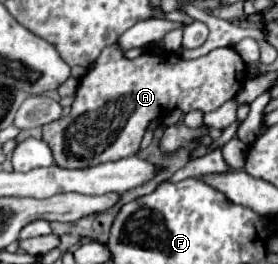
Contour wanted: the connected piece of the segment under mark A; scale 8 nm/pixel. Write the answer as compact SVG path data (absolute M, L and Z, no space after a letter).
M111 45L101 51L99 59L79 79L71 113L43 125L43 141L47 141L47 145L51 147L55 163L65 169L83 169L107 161L117 161L139 151L139 143L151 121L167 117L167 113L173 109L181 109L183 113L189 113L193 109L199 109L203 113L213 111L225 101L233 99L237 95L237 89L243 87L243 81L245 63L235 47L219 47L199 59L187 61L177 53L143 53L137 59L127 59L125 51L119 51L119 47Z

